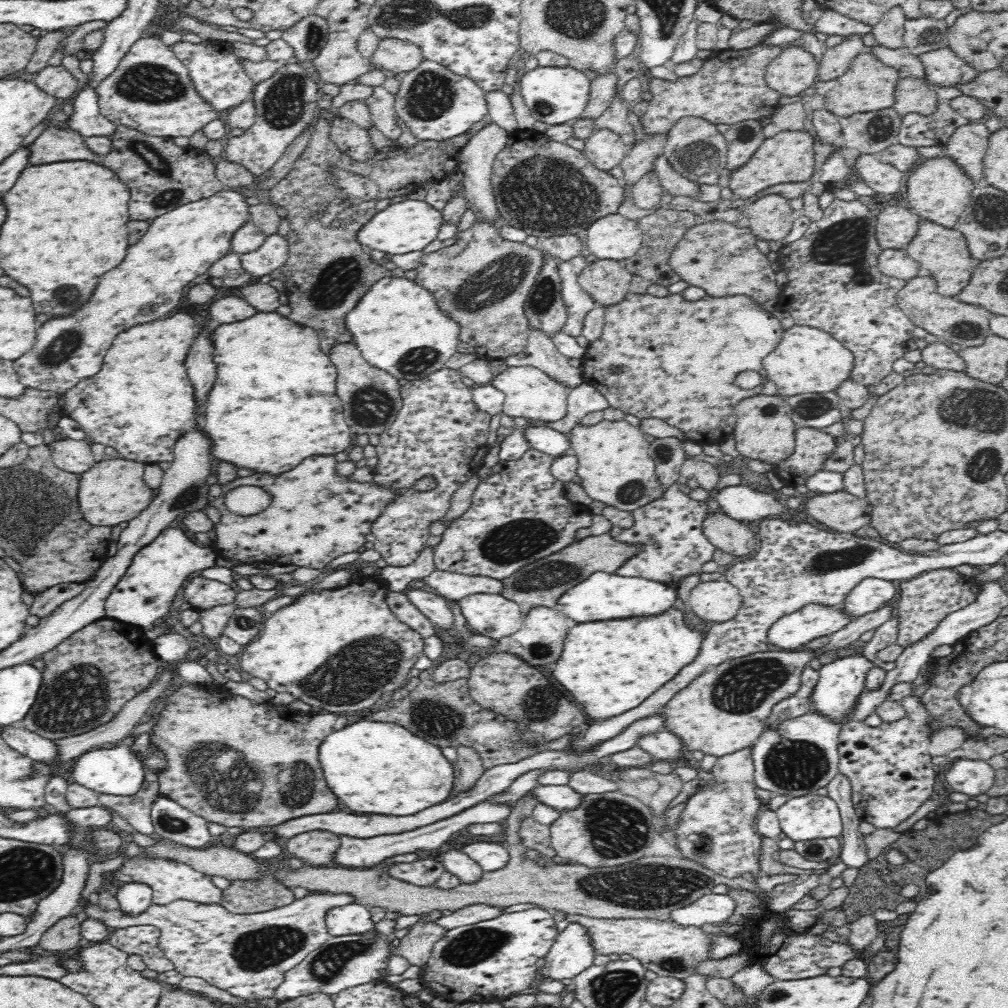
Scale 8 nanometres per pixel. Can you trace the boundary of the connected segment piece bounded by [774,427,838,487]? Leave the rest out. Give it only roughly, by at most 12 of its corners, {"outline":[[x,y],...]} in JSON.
{"outline":[[797,428],[796,450],[774,472],[788,486],[824,470],[836,438]]}

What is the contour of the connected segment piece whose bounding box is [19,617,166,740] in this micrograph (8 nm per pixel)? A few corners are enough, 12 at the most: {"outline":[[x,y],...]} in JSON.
{"outline":[[106,617],[42,660],[19,725],[50,740],[110,722],[166,667]]}

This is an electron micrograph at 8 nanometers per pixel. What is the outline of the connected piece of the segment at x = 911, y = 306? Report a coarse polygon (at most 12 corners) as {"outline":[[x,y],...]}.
{"outline":[[933,277],[896,295],[915,326],[961,348],[984,344],[993,313],[937,291]]}

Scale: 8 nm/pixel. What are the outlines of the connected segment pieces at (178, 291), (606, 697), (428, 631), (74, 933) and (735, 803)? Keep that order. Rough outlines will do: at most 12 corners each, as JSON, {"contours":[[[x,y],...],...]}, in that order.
{"contours":[[[224,189],[154,218],[20,382],[64,396],[118,332],[164,318],[250,225]],[[673,605],[577,623],[553,675],[589,721],[640,706],[699,655]],[[389,591],[384,599],[396,618],[423,639],[436,626],[406,592]],[[83,916],[58,920],[44,932],[38,952],[79,947]],[[752,746],[718,757],[686,800],[682,858],[759,877]]]}

